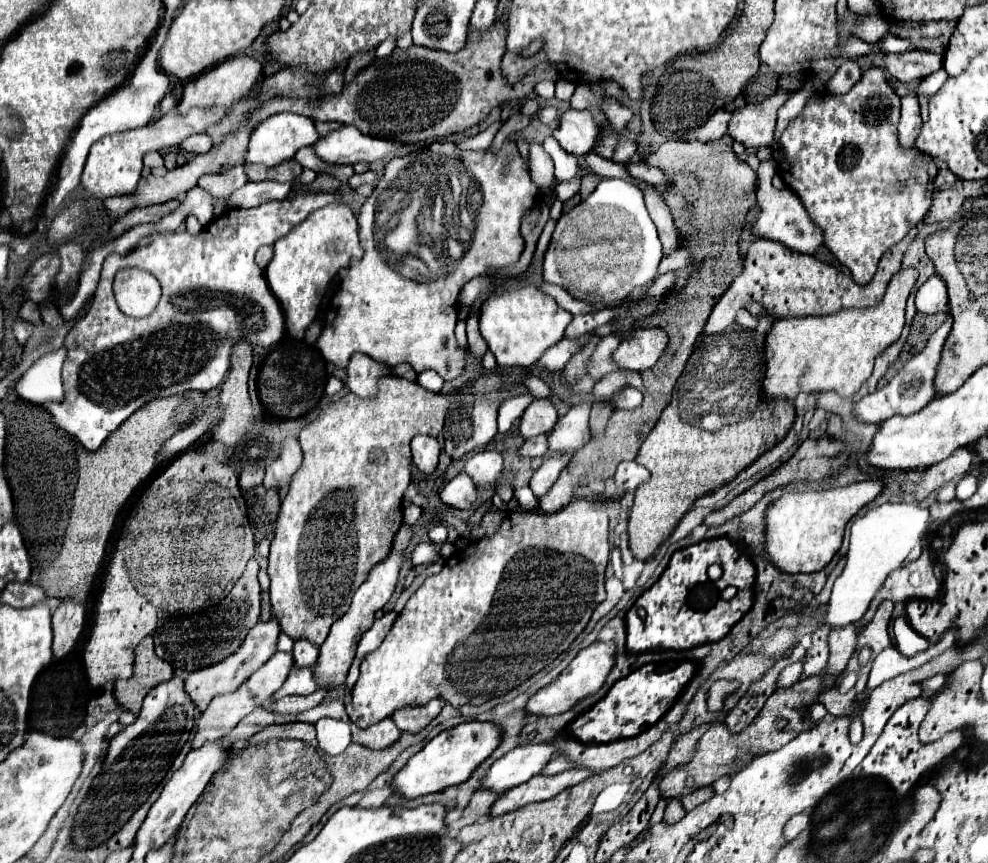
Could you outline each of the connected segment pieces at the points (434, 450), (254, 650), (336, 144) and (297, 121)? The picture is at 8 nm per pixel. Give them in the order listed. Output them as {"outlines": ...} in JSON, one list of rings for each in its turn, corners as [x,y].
{"outlines":[[[[418,435],[412,439],[412,459],[422,473],[430,475],[436,471],[438,455],[440,455],[440,445],[434,437]]],[[[270,619],[270,621],[260,621],[256,623],[246,641],[242,643],[242,647],[230,655],[228,659],[224,659],[222,663],[218,665],[212,665],[208,669],[200,669],[200,671],[192,671],[186,675],[186,683],[184,683],[184,689],[188,693],[188,697],[192,699],[192,703],[196,705],[196,709],[202,713],[210,701],[216,697],[216,695],[224,695],[224,693],[232,693],[236,687],[240,687],[258,667],[262,667],[274,653],[276,653],[276,641],[278,641],[278,635],[280,635],[280,625],[276,619]]],[[[342,125],[340,131],[332,131],[322,137],[314,151],[322,161],[338,165],[354,165],[356,161],[378,161],[398,151],[402,145],[394,141],[380,141],[380,137],[368,137],[352,125]]],[[[276,113],[268,119],[264,119],[254,131],[252,137],[248,141],[248,151],[246,151],[246,159],[244,165],[262,165],[262,167],[274,167],[286,159],[292,159],[296,155],[298,149],[302,147],[312,147],[314,141],[318,141],[320,135],[314,127],[314,121],[304,117],[304,115],[296,115],[296,113]]]]}

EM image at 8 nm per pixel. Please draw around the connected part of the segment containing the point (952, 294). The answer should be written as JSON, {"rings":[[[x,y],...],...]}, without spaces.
{"rings":[[[952,223],[950,227],[932,233],[926,241],[926,253],[932,259],[936,273],[944,279],[948,287],[950,305],[960,305],[960,293],[964,293],[964,297],[972,297],[972,293],[968,293],[966,279],[958,271],[954,259],[954,245],[956,245],[958,231],[960,231],[958,223]]]}

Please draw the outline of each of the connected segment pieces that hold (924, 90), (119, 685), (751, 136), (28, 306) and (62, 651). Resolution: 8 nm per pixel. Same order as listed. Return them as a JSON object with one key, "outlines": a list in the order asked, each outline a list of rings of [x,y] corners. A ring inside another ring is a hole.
{"outlines":[[[[940,69],[940,71],[924,77],[924,79],[920,81],[920,85],[916,87],[914,95],[916,95],[916,97],[928,97],[928,99],[930,99],[934,93],[938,93],[938,89],[944,85],[946,79],[948,79],[948,73],[946,73],[944,69]]],[[[146,637],[136,647],[134,675],[130,679],[116,681],[114,697],[122,709],[128,709],[134,715],[138,715],[146,693],[150,689],[154,689],[154,685],[160,685],[160,683],[172,679],[172,675],[174,675],[172,665],[162,661],[154,653],[154,641],[152,641],[152,637]]],[[[778,91],[758,105],[746,105],[734,111],[734,117],[728,125],[728,135],[742,143],[746,149],[768,147],[774,141],[776,111],[788,99],[786,91]]],[[[24,301],[22,307],[20,307],[20,317],[24,321],[30,321],[30,323],[38,323],[42,317],[40,317],[40,307],[32,301]]],[[[72,599],[60,601],[60,607],[52,615],[52,631],[54,631],[52,651],[56,659],[62,659],[74,649],[84,629],[84,621],[86,621],[86,613],[80,603]]]]}

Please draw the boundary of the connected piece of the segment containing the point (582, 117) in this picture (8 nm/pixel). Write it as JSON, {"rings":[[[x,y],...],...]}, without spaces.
{"rings":[[[568,109],[560,117],[560,125],[554,129],[552,135],[556,137],[556,141],[564,151],[574,155],[584,155],[592,151],[600,133],[590,109],[584,111]]]}

